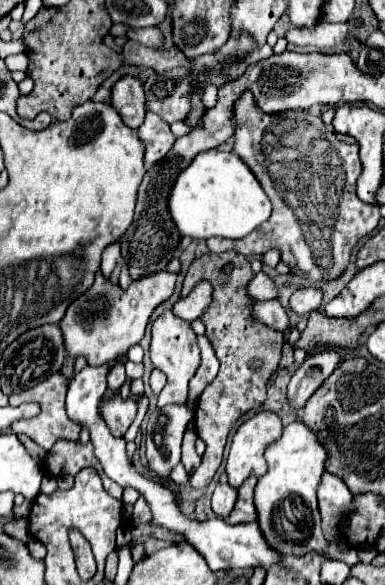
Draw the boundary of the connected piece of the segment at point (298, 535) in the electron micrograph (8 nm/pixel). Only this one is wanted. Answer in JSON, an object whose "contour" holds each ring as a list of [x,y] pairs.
{"contour":[[[300,420],[288,424],[282,436],[266,448],[268,472],[258,478],[254,490],[258,526],[268,546],[272,550],[278,550],[278,554],[304,556],[308,552],[316,552],[326,556],[328,560],[340,560],[346,562],[348,566],[354,566],[360,562],[358,552],[352,548],[350,550],[338,548],[322,534],[320,528],[316,488],[324,472],[324,460],[326,460],[326,450],[324,446],[320,446],[316,434],[310,428],[306,428]]]}

